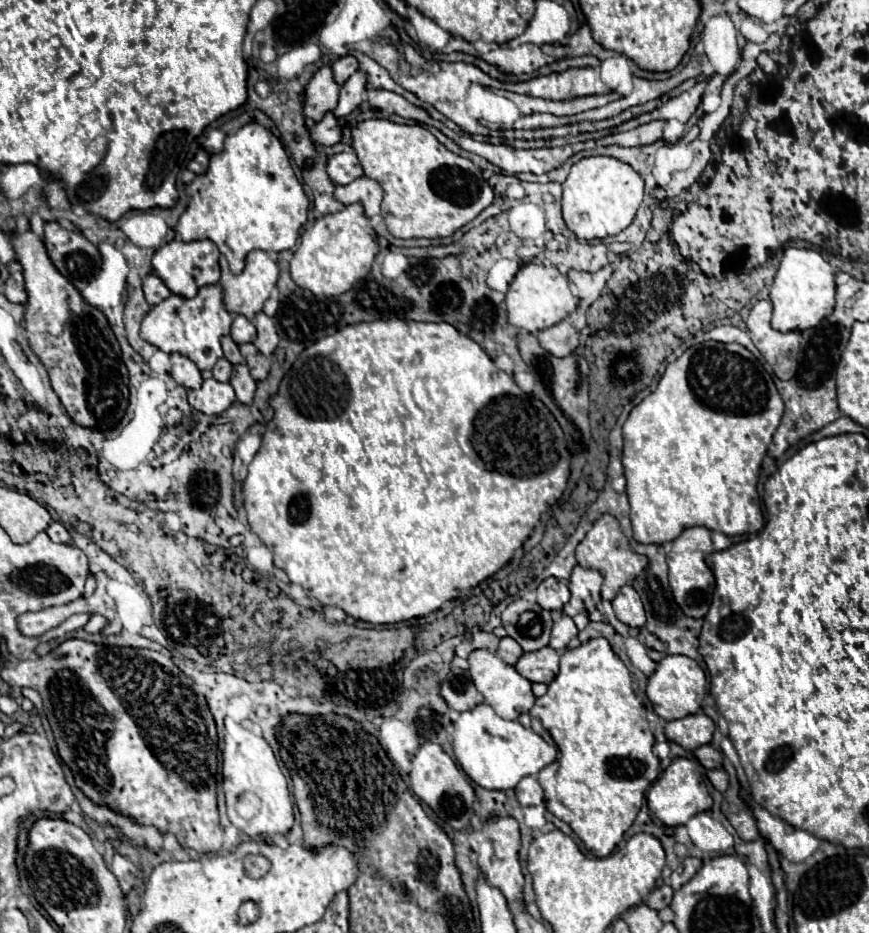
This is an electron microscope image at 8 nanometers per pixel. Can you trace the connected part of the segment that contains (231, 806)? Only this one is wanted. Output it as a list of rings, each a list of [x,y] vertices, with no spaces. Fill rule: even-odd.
[[[225,719],[225,749],[223,749],[223,791],[227,797],[229,821],[245,835],[287,835],[293,827],[293,801],[287,789],[287,779],[281,773],[273,749],[263,737],[257,737]]]

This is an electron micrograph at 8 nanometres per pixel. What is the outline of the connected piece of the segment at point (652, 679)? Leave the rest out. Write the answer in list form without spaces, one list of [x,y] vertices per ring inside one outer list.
[[[667,655],[657,661],[657,669],[649,675],[645,693],[659,717],[665,721],[681,719],[701,709],[701,699],[705,697],[705,673],[695,659],[689,659],[685,655]]]

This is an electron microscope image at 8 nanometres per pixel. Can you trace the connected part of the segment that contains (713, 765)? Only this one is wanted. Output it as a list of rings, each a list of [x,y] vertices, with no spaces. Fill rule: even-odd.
[[[701,745],[693,751],[693,755],[697,757],[697,761],[705,767],[705,769],[717,769],[721,767],[721,761],[723,761],[723,755],[721,751],[717,751],[715,747],[711,745]]]

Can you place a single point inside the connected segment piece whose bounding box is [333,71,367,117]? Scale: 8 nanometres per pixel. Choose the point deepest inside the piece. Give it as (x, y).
(351, 94)

